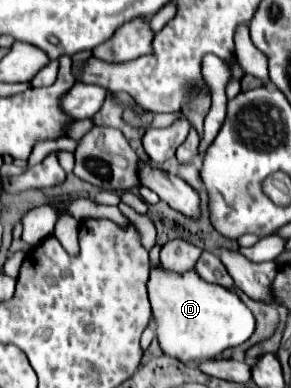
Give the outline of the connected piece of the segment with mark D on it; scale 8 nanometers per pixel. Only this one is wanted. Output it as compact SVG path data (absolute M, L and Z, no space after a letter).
M150 266L148 298L162 352L182 362L212 360L222 350L246 342L256 328L252 312L236 292L208 284L196 272L168 272L166 268Z

